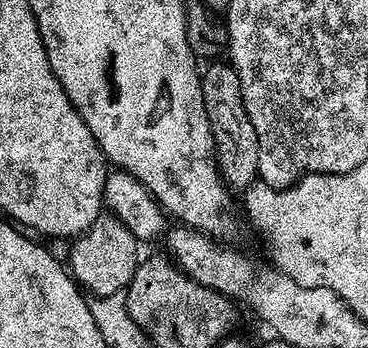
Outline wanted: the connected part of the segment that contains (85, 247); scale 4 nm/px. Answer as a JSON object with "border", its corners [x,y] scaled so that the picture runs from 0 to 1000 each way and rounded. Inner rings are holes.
{"border":[[[277,609],[242,661],[196,687],[182,773],[196,787],[198,807],[245,848],[291,853],[326,845],[372,779],[372,707],[378,710],[378,687],[323,629],[293,609]]]}

